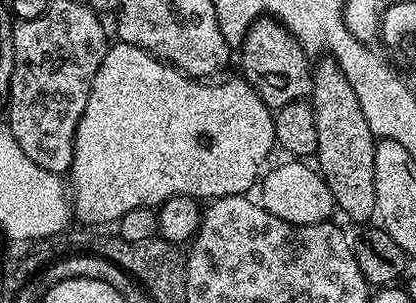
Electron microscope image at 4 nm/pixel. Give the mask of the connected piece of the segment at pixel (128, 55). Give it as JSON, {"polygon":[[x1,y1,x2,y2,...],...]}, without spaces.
{"polygon":[[120,41,114,42,114,44,114,47,113,44,106,46,103,65,99,65,99,73,95,73,95,81,91,81,91,93,87,97,87,109,83,109,83,117,79,117,79,125,75,129,75,137,73,138,73,164,70,165,67,172,67,187,71,192,72,214,76,216,76,218,78,215,78,217,85,223,109,223,109,225,113,225,116,224,117,220,123,217,123,213,129,212,130,209,139,209,140,207,151,207,156,209,161,206,163,201,167,201,176,195,189,195,191,198,198,201,212,201,215,199,222,199,228,195,243,195,252,192,252,187,254,190,255,184,262,178,263,172,266,170,267,164,265,165,265,162,268,161,269,154,271,154,272,151,275,151,275,129,273,128,274,112,261,100,261,94,259,94,251,84,246,83,244,78,222,78,220,81,202,81,199,79,193,79,189,75,184,75,183,72,178,71,172,63,164,63,162,59,156,59,151,52,144,51,142,47,136,47,130,43,122,43]]}

